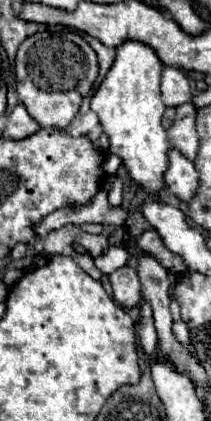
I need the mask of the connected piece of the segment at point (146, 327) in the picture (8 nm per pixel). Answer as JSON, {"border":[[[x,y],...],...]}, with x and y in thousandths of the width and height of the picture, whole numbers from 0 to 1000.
{"border":[[[673,710],[664,720],[664,815],[682,824],[682,843],[692,843],[692,862],[711,862],[711,843],[739,829],[739,786],[730,786],[730,762],[720,762],[720,734],[701,724],[692,710]]]}

